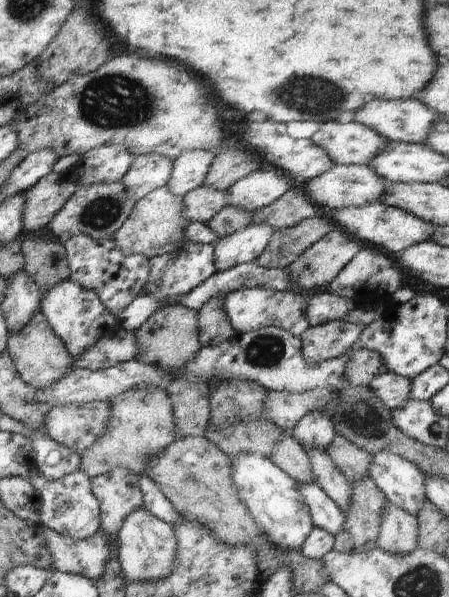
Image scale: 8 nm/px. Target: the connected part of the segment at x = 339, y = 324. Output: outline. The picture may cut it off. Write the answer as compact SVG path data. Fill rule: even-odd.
M327 321L319 326L309 326L301 334L303 357L312 363L343 356L359 339L365 326L345 321Z

